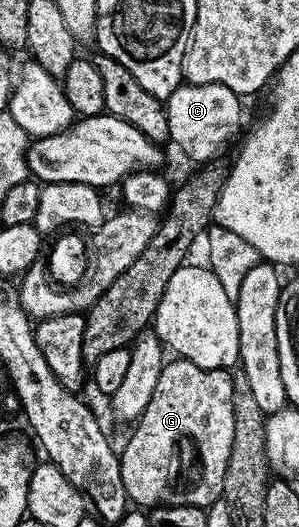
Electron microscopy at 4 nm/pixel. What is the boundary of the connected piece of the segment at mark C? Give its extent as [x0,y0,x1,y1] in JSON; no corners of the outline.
[164,83,241,163]

